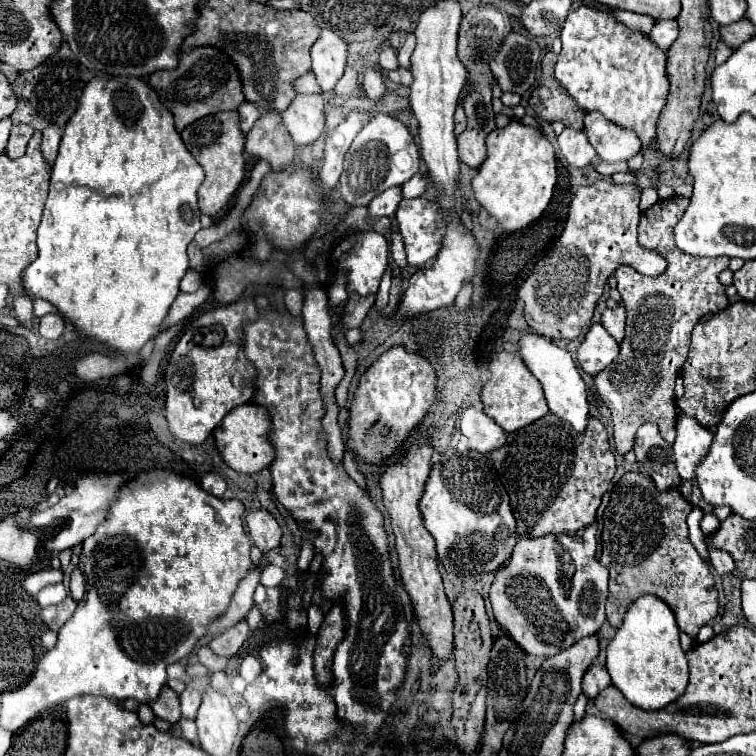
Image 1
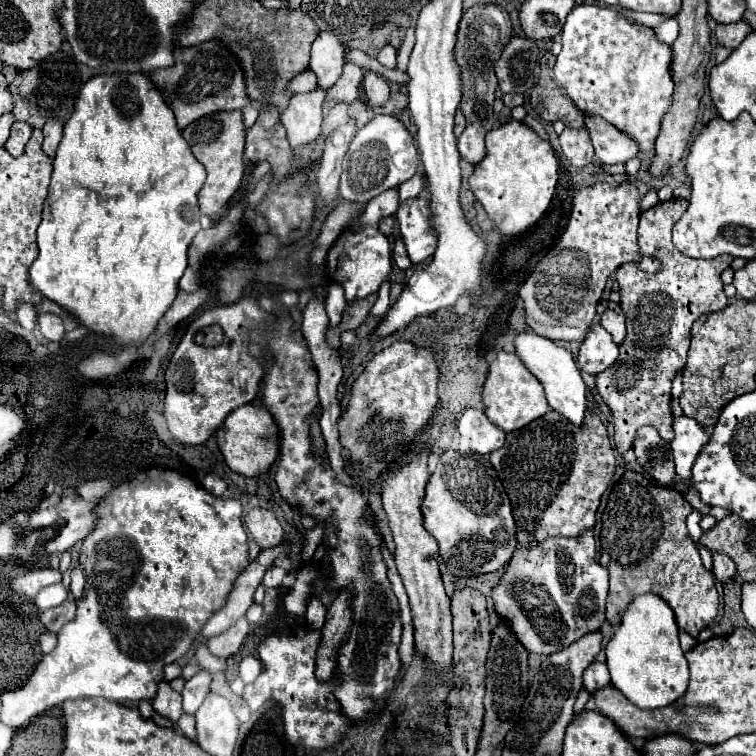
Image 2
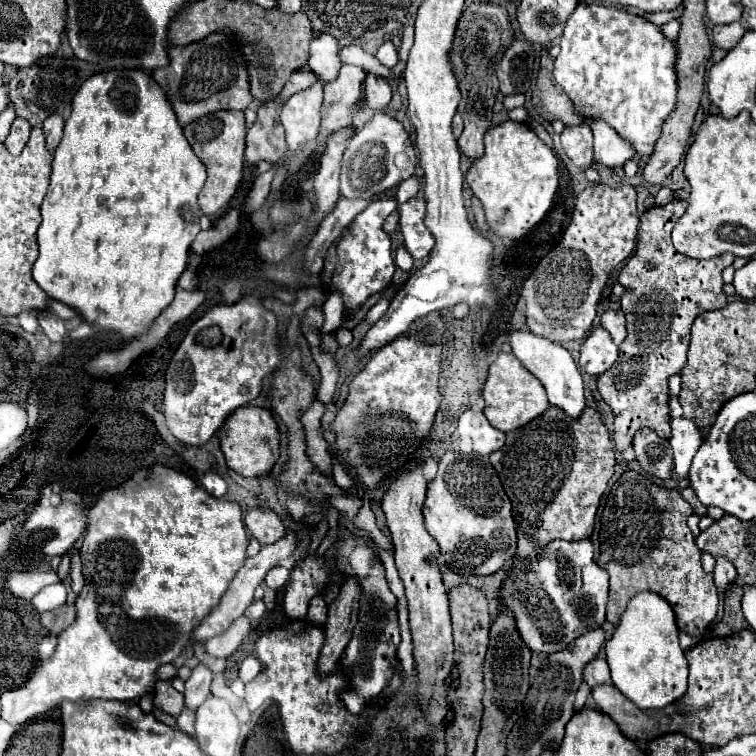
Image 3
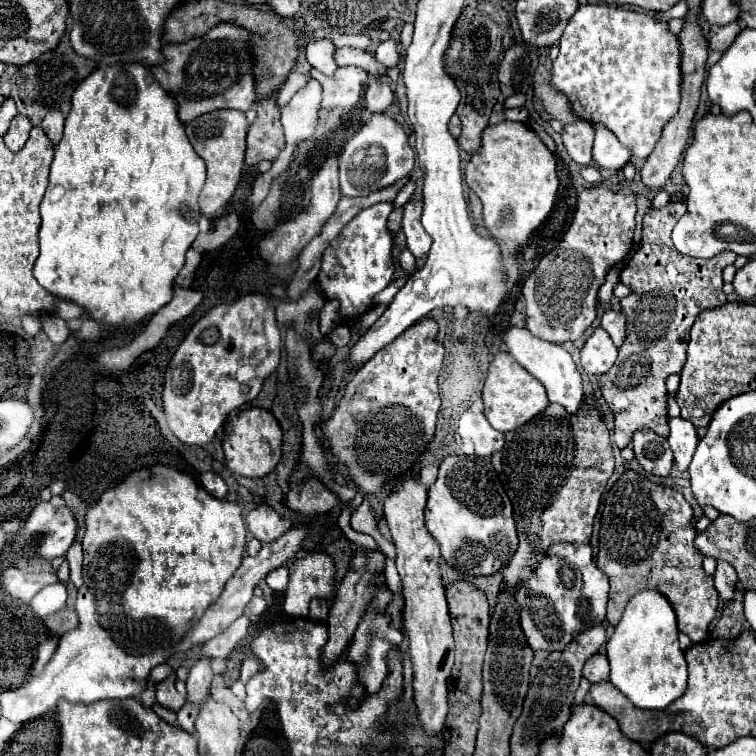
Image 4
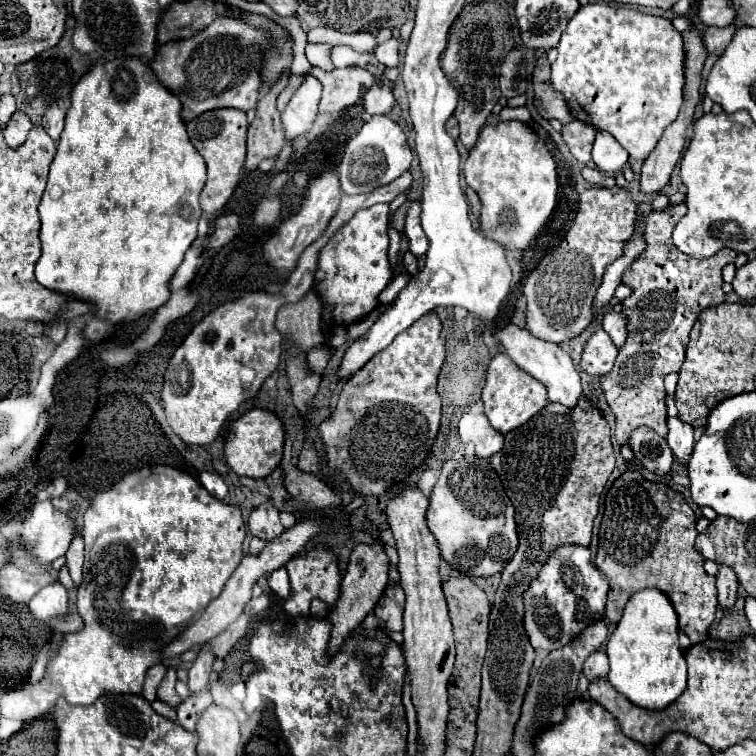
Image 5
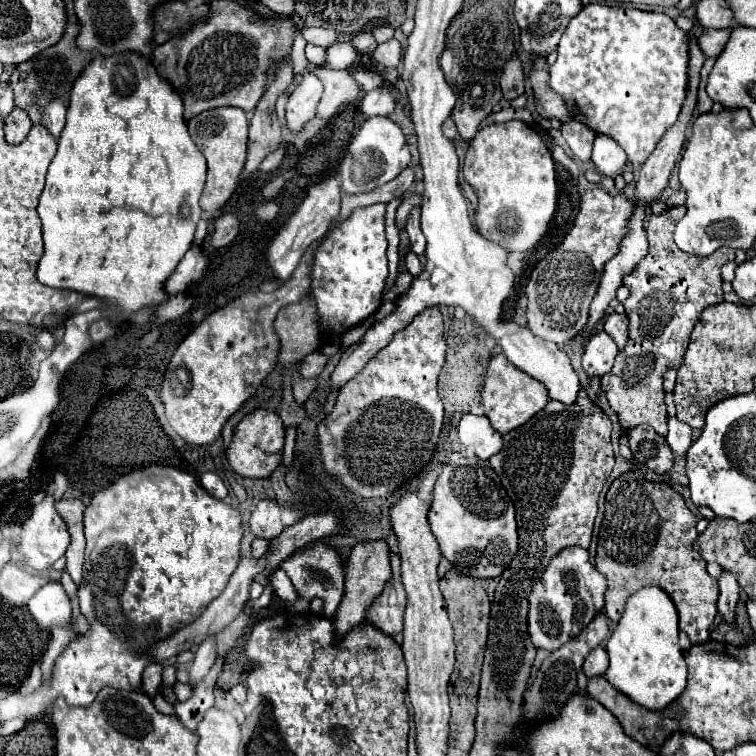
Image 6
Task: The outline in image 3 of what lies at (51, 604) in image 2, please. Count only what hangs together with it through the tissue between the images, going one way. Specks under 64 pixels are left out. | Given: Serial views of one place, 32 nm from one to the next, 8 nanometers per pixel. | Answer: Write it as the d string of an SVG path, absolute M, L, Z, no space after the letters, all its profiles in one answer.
M62 582L42 588L42 590L32 598L32 606L34 606L34 610L36 610L38 614L58 610L58 608L62 608L64 604L66 604L66 586L64 586Z

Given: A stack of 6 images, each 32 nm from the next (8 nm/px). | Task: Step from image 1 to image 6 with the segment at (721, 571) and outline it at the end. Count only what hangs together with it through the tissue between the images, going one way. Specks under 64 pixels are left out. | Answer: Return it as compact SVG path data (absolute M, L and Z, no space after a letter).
M724 572L724 576L718 580L720 586L720 598L718 598L718 614L722 616L724 622L734 626L734 612L738 604L738 582L730 572Z

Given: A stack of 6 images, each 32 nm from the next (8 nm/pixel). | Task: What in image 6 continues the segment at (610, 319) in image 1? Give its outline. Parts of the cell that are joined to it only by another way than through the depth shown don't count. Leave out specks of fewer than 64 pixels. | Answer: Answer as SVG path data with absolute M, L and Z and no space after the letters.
M612 312L604 318L604 330L614 338L616 346L622 350L628 342L628 316Z

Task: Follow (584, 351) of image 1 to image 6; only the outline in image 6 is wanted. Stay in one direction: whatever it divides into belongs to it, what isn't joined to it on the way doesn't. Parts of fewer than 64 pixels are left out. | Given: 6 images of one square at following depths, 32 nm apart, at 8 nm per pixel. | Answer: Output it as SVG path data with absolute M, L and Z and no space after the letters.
M600 330L584 346L582 368L590 376L604 376L612 370L616 354L618 354L616 342L604 330Z

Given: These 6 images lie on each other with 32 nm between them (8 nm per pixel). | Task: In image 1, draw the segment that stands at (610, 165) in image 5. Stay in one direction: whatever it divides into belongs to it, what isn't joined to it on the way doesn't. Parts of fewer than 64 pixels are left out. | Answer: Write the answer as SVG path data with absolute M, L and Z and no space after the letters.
M598 112L586 114L584 130L588 134L590 144L594 144L598 158L604 162L630 160L640 152L640 140L634 132L612 124Z

